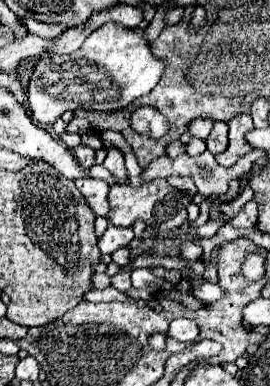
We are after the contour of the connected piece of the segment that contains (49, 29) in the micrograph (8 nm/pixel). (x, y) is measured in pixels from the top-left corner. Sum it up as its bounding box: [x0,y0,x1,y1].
[23,19,63,39]

